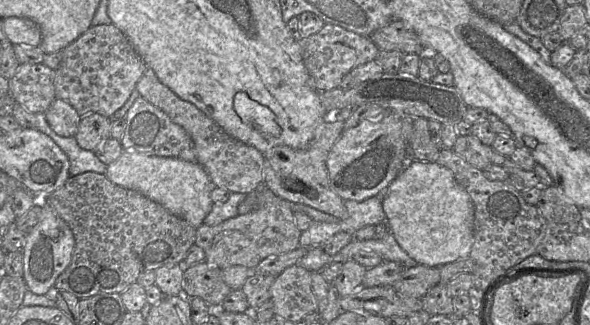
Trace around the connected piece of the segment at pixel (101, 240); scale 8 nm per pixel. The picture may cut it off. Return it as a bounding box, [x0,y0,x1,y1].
[46,171,195,299]

